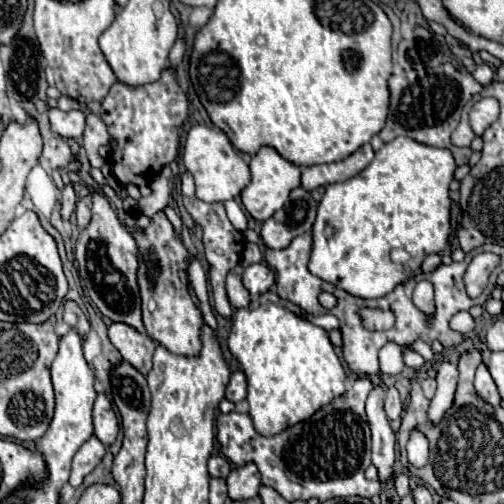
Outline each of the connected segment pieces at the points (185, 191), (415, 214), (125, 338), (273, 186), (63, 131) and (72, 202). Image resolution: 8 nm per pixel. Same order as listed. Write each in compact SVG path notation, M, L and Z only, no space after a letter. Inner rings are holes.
M184 172L182 174L182 202L188 210L188 214L194 218L194 222L198 226L202 226L202 232L204 232L204 254L206 254L206 260L210 264L210 270L208 270L208 278L210 278L210 286L212 286L212 296L214 296L214 310L224 316L224 318L230 318L234 314L230 302L228 302L228 296L226 296L226 288L224 288L224 280L226 280L226 274L238 264L240 260L240 254L244 250L244 236L242 236L242 242L240 242L240 232L230 224L226 212L224 212L224 204L222 202L214 202L214 204L206 204L202 200L198 200L194 196L194 180L192 180L192 174L190 172Z
M398 136L384 144L360 174L326 188L312 226L314 240L308 270L358 298L382 298L390 294L398 284L408 280L414 270L420 268L426 256L444 250L449 243L452 233L449 186L454 170L454 158L446 148L424 146L406 136ZM392 250L404 250L410 258L406 262L394 262Z
M112 324L108 328L108 336L112 344L120 350L122 358L130 362L142 376L148 376L152 368L152 352L156 350L156 342L148 336L136 332L126 324Z
M264 146L264 148L260 148L258 154L252 156L250 172L252 172L252 182L242 192L242 204L254 220L264 222L264 220L272 218L272 214L284 206L290 192L300 186L300 168L294 166L292 162L284 160L274 148Z
M50 108L48 110L48 120L50 128L58 132L62 138L74 138L80 140L84 132L84 114L80 110L70 110L62 112L60 108Z
M68 184L62 190L62 220L64 222L70 220L70 216L74 214L74 208L76 208L76 194L74 194L74 188Z

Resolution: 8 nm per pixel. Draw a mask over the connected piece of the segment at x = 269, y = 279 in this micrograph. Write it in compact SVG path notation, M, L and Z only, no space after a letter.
M262 262L250 264L242 274L242 282L252 296L260 296L274 286L274 272Z

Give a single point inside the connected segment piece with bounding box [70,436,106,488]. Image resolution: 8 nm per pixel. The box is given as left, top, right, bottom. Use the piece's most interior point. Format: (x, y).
(88, 457)

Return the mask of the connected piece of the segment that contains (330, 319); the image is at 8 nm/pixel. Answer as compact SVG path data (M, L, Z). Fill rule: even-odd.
M304 312L304 316L306 316L312 324L316 324L316 326L320 326L320 328L324 328L324 330L338 328L338 320L336 320L336 316L332 316L332 314L324 314L324 316L308 316L308 312Z

